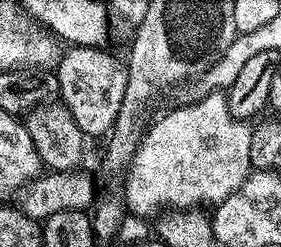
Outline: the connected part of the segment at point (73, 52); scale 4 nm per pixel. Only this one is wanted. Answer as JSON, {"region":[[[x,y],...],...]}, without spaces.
{"region":[[[74,45],[62,53],[55,69],[60,101],[73,115],[78,128],[89,138],[91,136],[101,138],[110,132],[121,108],[125,85],[128,82],[126,65],[105,51],[107,50],[102,47]]]}

